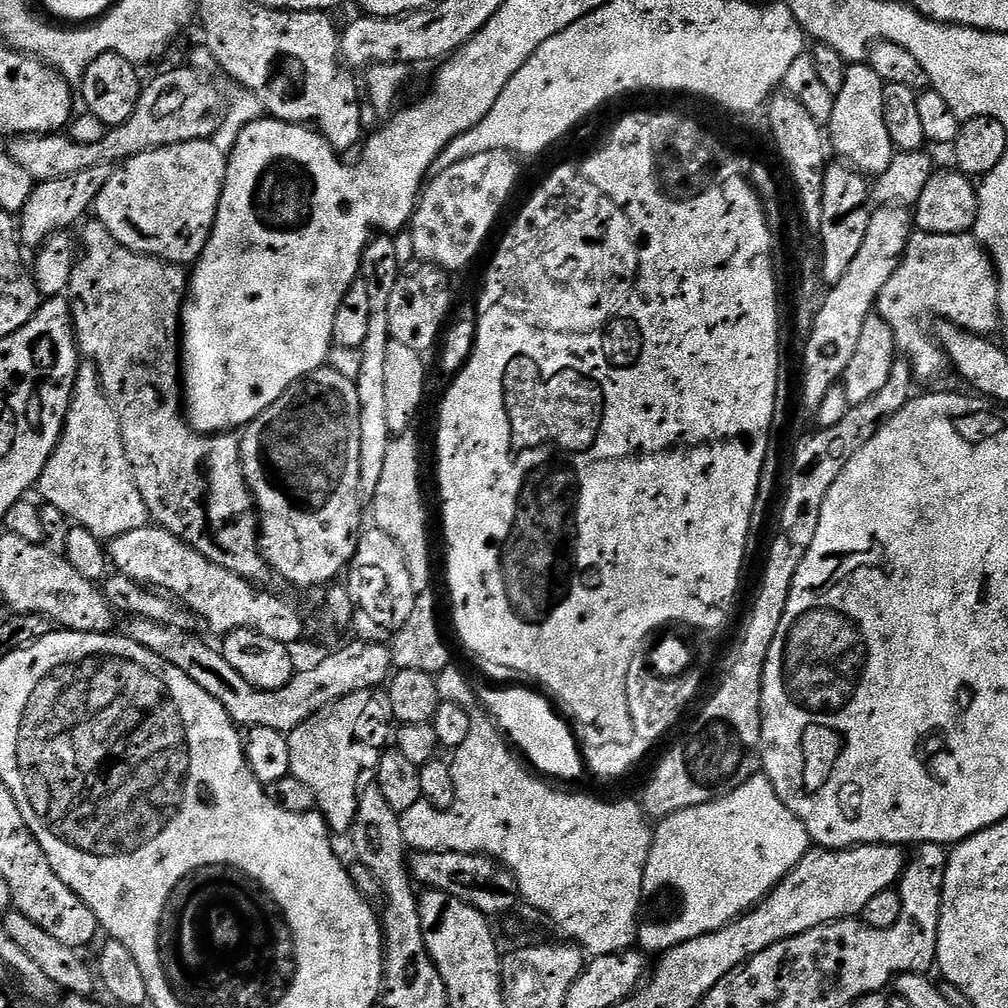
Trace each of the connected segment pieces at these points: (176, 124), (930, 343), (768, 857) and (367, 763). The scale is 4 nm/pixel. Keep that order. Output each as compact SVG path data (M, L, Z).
M192 66L186 68L172 68L169 72L164 72L161 76L156 76L152 81L143 85L138 106L122 126L107 129L102 138L102 142L93 144L83 144L74 142L68 134L45 134L42 136L13 136L7 141L6 152L12 157L14 162L20 164L28 171L36 182L41 180L53 180L62 178L66 174L78 174L78 170L86 170L95 164L112 164L113 162L123 162L132 156L137 156L143 152L149 152L155 148L165 148L174 146L182 142L194 142L195 140L212 140L218 130L221 121L225 116L226 96L216 89L216 84L212 80L207 80L203 71Z
M913 231L901 264L882 287L874 308L890 322L896 334L897 349L908 355L907 363L917 381L932 380L943 370L944 364L946 368L944 349L929 333L929 337L924 333L924 320L944 316L940 318L986 337L1002 328L996 265L988 249L972 234Z
M763 774L751 776L742 786L719 796L714 802L683 808L672 816L663 817L652 833L652 849L644 871L644 891L652 894L673 888L680 895L680 917L656 920L653 924L641 923L639 947L645 953L663 954L674 946L682 946L682 942L690 942L690 938L702 938L702 934L724 928L731 920L755 908L790 869L798 866L809 850L810 841L804 824L784 805L782 798L778 798L774 786Z
M371 689L356 691L329 704L287 735L290 748L289 775L305 782L306 786L313 790L317 809L333 833L338 828L345 828L348 833L351 831L357 816L362 788L360 775L375 771L380 764L392 740L392 721L393 711L388 696Z

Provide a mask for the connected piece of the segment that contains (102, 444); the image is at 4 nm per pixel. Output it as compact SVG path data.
M81 359L72 405L58 446L46 462L38 481L40 500L58 506L73 525L90 530L101 542L150 524L148 507L138 494L132 468L122 446L120 423L112 403L100 385L100 375L91 360Z

